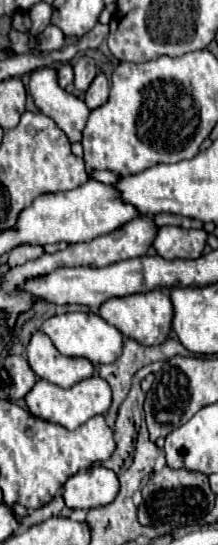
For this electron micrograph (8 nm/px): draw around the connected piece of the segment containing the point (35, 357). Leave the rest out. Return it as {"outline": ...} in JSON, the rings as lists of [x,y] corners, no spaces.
{"outline":[[[36,331],[30,339],[28,363],[38,377],[64,389],[70,389],[78,381],[94,375],[94,365],[88,359],[70,359],[60,355],[50,337],[42,331]]]}

